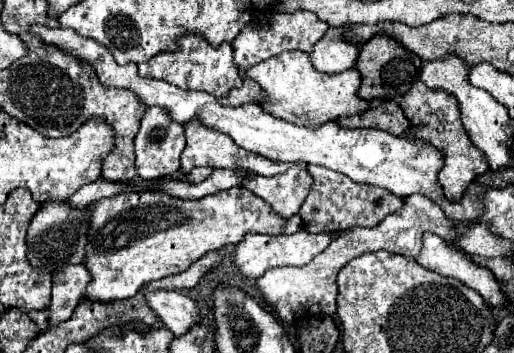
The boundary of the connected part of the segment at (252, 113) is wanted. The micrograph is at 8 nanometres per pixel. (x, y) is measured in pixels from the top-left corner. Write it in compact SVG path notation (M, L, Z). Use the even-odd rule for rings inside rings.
M36 24L36 26L30 26L30 32L38 34L44 42L56 44L58 48L90 62L104 86L126 88L126 90L136 92L146 106L166 108L178 124L186 124L192 118L200 118L204 126L228 132L228 136L232 136L232 140L238 146L250 152L256 152L268 160L290 162L290 164L294 162L318 164L318 166L336 170L352 178L354 182L386 188L388 192L394 192L400 198L408 198L410 194L424 194L430 200L434 200L446 212L448 218L458 220L458 222L476 220L476 216L480 218L484 212L484 206L480 204L480 196L486 192L486 186L478 184L476 180L466 188L466 196L460 202L454 204L444 198L442 186L438 182L438 172L444 166L444 154L424 140L416 140L408 136L400 138L400 136L392 136L384 130L374 130L374 128L342 128L336 122L326 122L324 126L310 130L306 126L296 126L292 122L274 118L272 114L264 112L258 104L244 104L238 108L220 106L214 96L208 96L204 92L184 92L162 80L140 78L136 64L120 66L106 46L100 46L92 38L82 38L72 30L62 30L62 28L52 30L52 28Z

